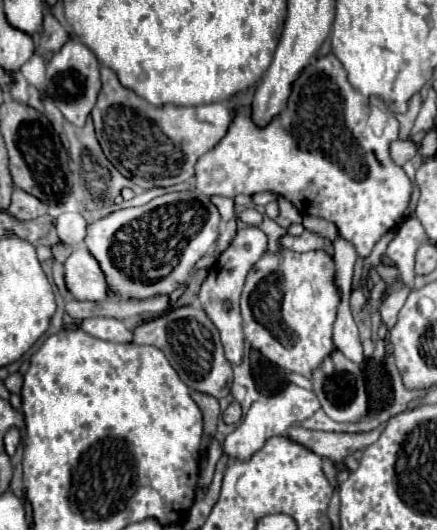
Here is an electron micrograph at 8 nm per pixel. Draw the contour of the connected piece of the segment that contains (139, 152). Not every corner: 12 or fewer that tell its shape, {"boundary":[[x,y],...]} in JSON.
{"boundary":[[101,67],[91,111],[129,179],[191,179],[225,137],[227,105],[157,111]]}

